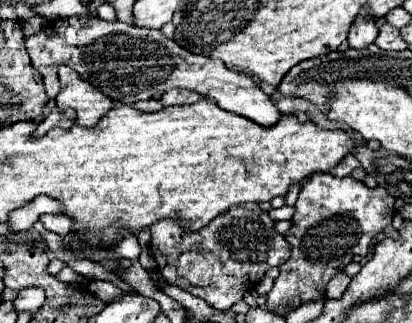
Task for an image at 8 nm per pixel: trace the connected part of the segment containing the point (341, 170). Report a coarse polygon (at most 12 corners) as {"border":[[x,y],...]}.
{"border":[[348,154],[336,168],[330,170],[332,176],[350,176],[360,162]]}

